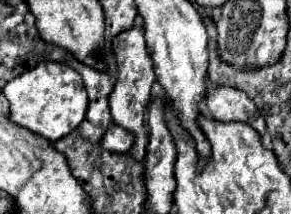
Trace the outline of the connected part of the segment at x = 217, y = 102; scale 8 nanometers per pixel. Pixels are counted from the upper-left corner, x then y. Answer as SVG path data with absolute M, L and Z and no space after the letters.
M215 87L215 91L207 93L205 105L207 105L207 115L213 117L215 121L223 121L223 123L241 121L251 125L261 135L267 129L265 119L257 115L257 105L239 89Z

